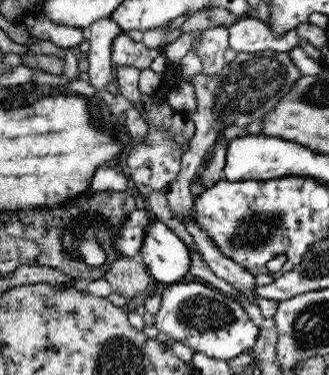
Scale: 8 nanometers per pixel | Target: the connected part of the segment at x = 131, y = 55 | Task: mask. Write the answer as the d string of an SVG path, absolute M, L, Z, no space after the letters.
M126 31L112 43L112 64L117 67L148 69L158 54L158 49L148 49L143 42L132 41Z

